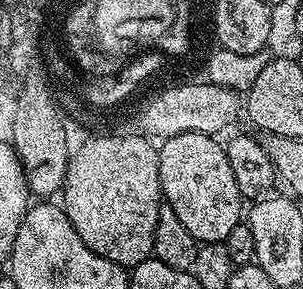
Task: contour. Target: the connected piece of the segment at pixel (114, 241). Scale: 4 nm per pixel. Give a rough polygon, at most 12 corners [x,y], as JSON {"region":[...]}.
{"region":[[103,139],[69,161],[61,206],[93,253],[152,258],[155,155]]}

